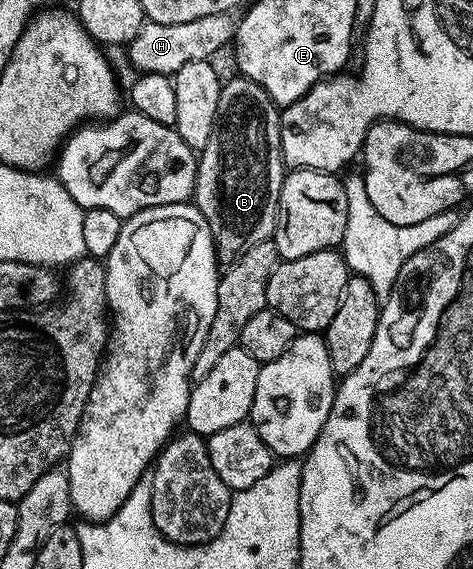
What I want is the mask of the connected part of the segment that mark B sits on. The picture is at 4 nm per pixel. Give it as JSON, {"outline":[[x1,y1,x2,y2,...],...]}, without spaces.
{"outline":[[235,75,220,86,220,102,216,126,210,143,199,154,196,166,194,204,212,232,216,244,216,260,220,263,237,261,254,243,273,240,276,232,276,212,280,209,280,192,286,176,286,166,280,146,281,110,258,83]]}

